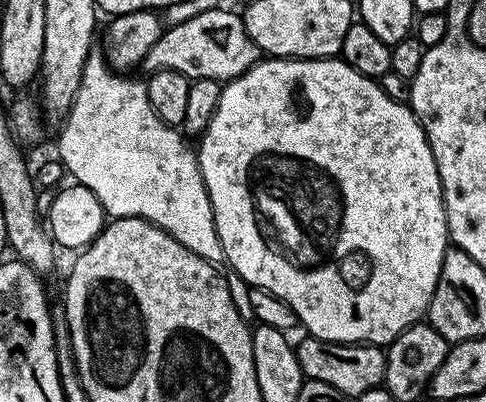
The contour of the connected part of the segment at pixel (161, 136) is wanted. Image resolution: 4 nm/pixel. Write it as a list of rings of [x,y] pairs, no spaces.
[[[91,53],[85,62],[83,77],[79,81],[79,93],[75,93],[75,101],[69,114],[60,124],[61,136],[57,139],[56,158],[65,166],[66,172],[73,175],[80,186],[91,189],[95,197],[103,205],[106,216],[126,219],[146,219],[161,227],[179,245],[191,249],[203,261],[216,266],[223,277],[227,289],[231,289],[231,301],[235,301],[235,309],[239,309],[239,317],[246,321],[253,319],[251,309],[251,293],[249,283],[239,277],[225,260],[223,245],[219,241],[219,233],[215,229],[215,217],[211,209],[211,197],[205,188],[201,166],[197,163],[196,150],[185,144],[186,136],[178,128],[164,123],[155,113],[151,105],[151,97],[147,93],[142,80],[122,77],[105,61],[104,54]]]

